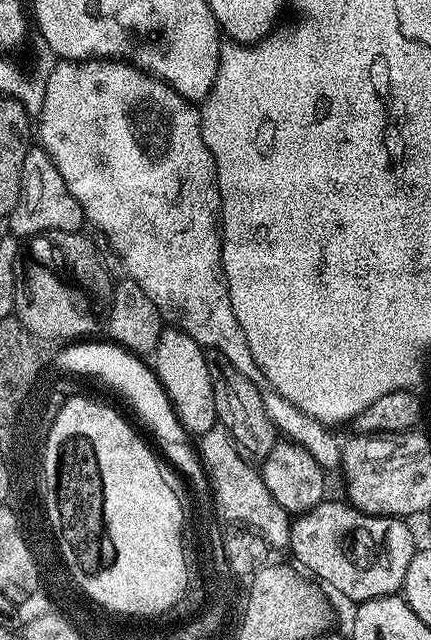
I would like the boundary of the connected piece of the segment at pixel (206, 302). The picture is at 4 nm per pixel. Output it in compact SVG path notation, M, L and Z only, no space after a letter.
M91 57L79 61L60 61L57 64L52 67L50 77L44 82L46 93L45 101L38 114L38 143L52 158L58 173L62 173L62 181L66 181L66 189L70 189L72 196L82 205L85 220L89 224L93 223L108 238L107 246L115 251L119 259L123 261L127 278L133 279L138 285L138 289L142 289L142 293L146 293L146 297L150 297L150 301L154 301L161 320L165 324L176 327L190 337L194 337L194 341L198 341L200 347L222 353L222 357L226 357L230 361L230 365L234 365L234 369L238 369L238 373L242 373L244 377L250 377L250 381L254 381L254 385L262 397L262 405L266 405L266 413L281 436L305 447L314 457L314 461L318 461L320 467L331 469L335 463L337 466L342 459L341 440L336 440L328 432L331 430L325 424L302 413L293 403L286 401L286 397L282 397L282 393L273 389L266 373L262 373L262 369L254 361L254 353L250 353L250 341L246 341L246 333L242 333L242 325L238 321L238 317L234 317L234 305L230 305L228 282L224 280L224 266L220 260L222 224L220 221L220 190L216 184L216 166L210 149L206 149L206 141L202 141L199 110L189 100L181 97L163 79L157 79L156 76L149 75L147 70L127 61L121 61L116 57Z

